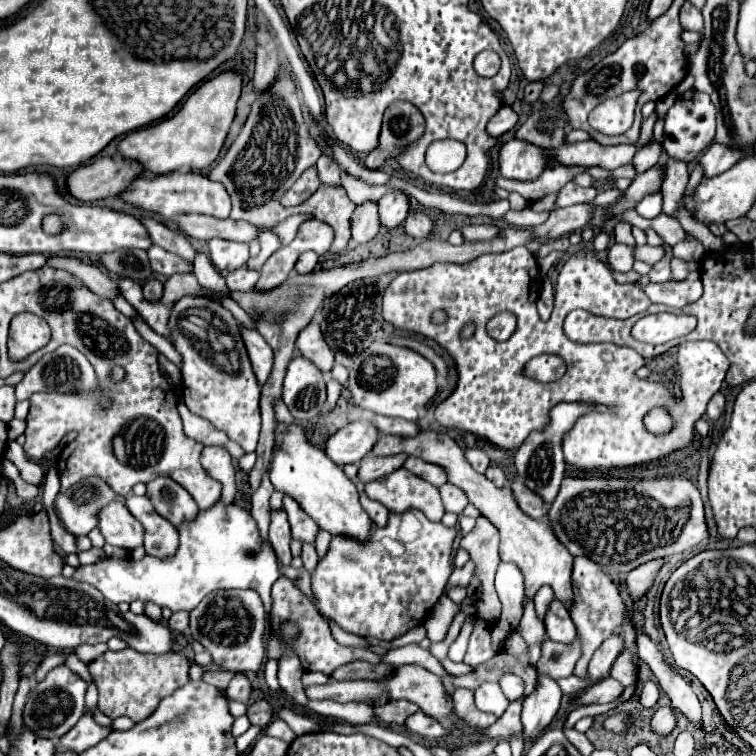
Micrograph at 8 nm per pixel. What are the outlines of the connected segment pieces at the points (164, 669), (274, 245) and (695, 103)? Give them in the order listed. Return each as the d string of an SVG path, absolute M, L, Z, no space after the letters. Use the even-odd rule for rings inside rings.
M132 648L120 652L108 650L88 664L88 670L98 686L98 708L112 720L118 716L128 716L134 722L148 718L162 698L184 686L188 682L188 668L188 658L176 650L168 654L142 654Z
M264 232L264 234L260 234L260 244L262 244L260 254L258 254L256 258L250 258L248 264L246 264L246 266L254 266L256 270L260 270L262 264L268 260L268 256L272 256L272 252L280 248L280 240L278 240L278 236L272 234L272 232Z
M688 90L674 102L674 106L666 114L662 146L670 158L692 164L714 142L714 134L716 134L716 108L712 100L704 92Z

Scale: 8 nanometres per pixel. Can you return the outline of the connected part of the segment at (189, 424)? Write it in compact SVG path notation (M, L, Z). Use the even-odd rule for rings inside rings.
M178 404L178 412L182 416L184 422L184 432L188 434L188 438L194 438L198 442L202 442L204 446L226 446L232 454L234 460L238 460L240 456L244 456L244 450L232 442L226 432L218 430L214 424L210 424L206 418L200 418L196 414L192 414L186 404Z

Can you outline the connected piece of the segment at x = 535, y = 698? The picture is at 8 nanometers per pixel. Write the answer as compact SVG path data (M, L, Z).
M538 674L538 684L534 692L524 696L522 702L522 724L526 738L536 738L548 728L560 708L560 700L562 690L556 680L548 674Z

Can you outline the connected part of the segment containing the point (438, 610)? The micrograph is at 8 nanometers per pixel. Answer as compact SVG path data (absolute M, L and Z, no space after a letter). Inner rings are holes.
M442 596L436 602L432 612L428 614L428 622L424 622L424 628L428 632L430 642L442 642L446 638L450 622L458 610L460 610L460 606L454 604L448 596Z

